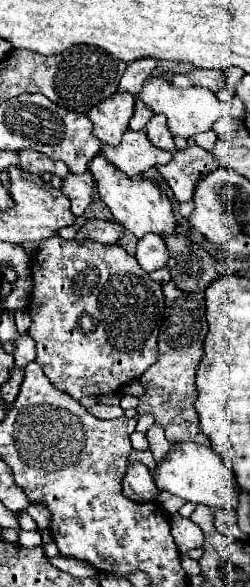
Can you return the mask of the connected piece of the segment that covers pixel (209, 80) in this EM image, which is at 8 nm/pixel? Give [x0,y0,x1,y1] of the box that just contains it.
[172,70,224,92]

